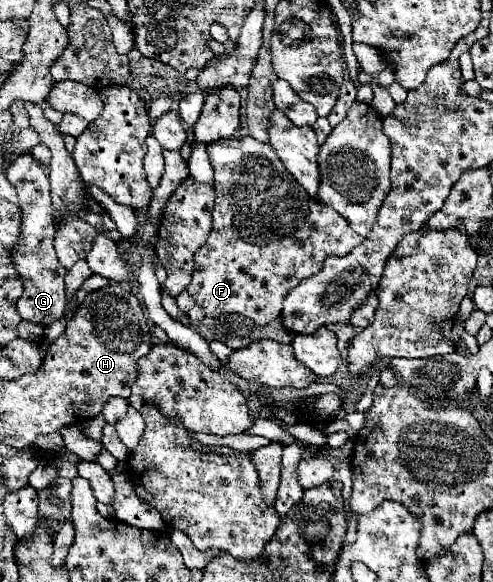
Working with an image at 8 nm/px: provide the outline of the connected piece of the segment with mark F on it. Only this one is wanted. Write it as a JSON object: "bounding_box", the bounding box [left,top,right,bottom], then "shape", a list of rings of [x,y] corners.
{"bounding_box":[187,136,363,326],"shape":[[[251,136],[217,140],[207,146],[211,166],[215,170],[215,206],[213,206],[213,228],[207,242],[197,250],[195,272],[187,292],[205,310],[207,316],[221,314],[243,314],[257,326],[265,326],[281,314],[283,298],[301,280],[317,274],[323,268],[325,256],[345,256],[363,236],[349,228],[345,218],[333,208],[313,200],[287,168],[269,144],[257,142]]]}

